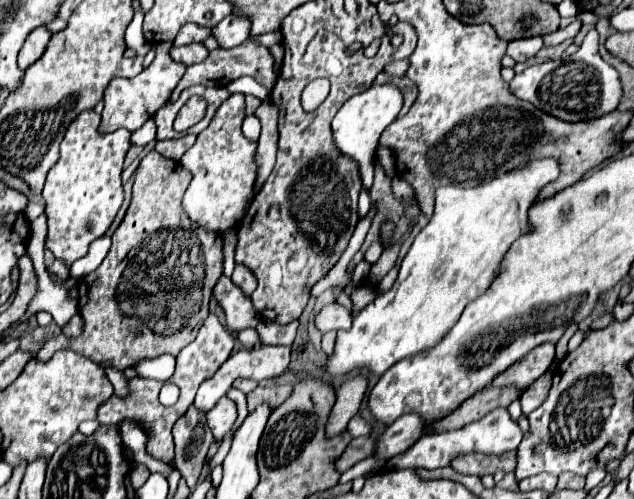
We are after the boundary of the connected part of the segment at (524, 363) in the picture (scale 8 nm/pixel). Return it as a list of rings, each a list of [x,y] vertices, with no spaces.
[[[550,342],[544,345],[538,345],[536,349],[532,349],[532,353],[528,353],[524,359],[516,361],[512,367],[508,367],[504,373],[500,373],[492,385],[494,387],[506,387],[506,385],[514,385],[520,387],[522,391],[528,389],[542,373],[548,371],[550,365],[555,358],[555,346]]]

